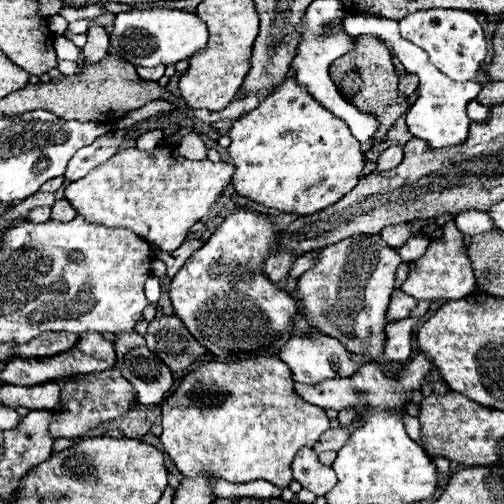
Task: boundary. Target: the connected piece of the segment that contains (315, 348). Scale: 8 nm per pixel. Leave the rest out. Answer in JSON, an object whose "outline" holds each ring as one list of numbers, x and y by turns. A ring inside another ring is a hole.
{"outline":[[310,334,310,336,312,338,292,336,278,356,280,360,284,360,284,364,288,364,294,382,318,384,318,382,328,380,328,378,350,376,358,370,358,366,350,360,350,352,346,350,346,346,340,344,336,338,330,338,330,336,324,336,324,334]]}

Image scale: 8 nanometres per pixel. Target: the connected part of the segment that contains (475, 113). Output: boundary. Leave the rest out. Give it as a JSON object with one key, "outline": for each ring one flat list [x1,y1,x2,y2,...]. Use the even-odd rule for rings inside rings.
{"outline":[[472,100,468,104,468,118,470,120,486,120,488,116,490,116,490,108,484,106,484,104,480,104,478,100]]}

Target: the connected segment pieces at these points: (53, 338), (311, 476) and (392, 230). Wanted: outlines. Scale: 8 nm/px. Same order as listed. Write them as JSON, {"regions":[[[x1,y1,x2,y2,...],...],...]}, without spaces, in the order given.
{"regions":[[[44,332,40,338,34,338,30,344,16,346,12,350,12,358,44,358,56,356,60,352,68,352,76,346,80,336,70,332]],[[302,448,292,462,294,478,302,488,314,492,316,496,326,496,336,486,336,474,330,466,320,464,318,454,312,448]],[[396,224,396,226,388,226,386,230,380,232,380,236,392,246,392,248,400,248,408,238,410,238,410,224]]]}

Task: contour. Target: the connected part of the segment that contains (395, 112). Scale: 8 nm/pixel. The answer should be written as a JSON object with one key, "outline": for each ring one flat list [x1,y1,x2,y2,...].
{"outline":[[358,36,352,52,340,56,330,66,330,76,340,88,340,92,362,112,370,112,380,120,380,132,374,146,378,146,384,134,394,126,394,122,408,110,406,96,398,90,398,72,392,62,390,50,376,36]]}

